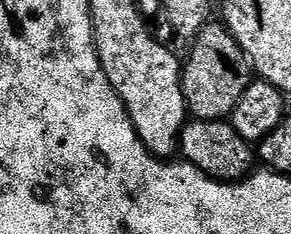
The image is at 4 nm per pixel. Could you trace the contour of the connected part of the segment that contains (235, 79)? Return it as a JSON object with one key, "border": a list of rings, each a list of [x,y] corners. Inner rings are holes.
{"border":[[[207,23],[190,46],[181,69],[183,94],[187,104],[187,112],[192,118],[201,121],[221,121],[230,118],[237,107],[237,99],[245,95],[251,86],[253,70],[243,48],[237,39],[227,30],[226,24]]]}

